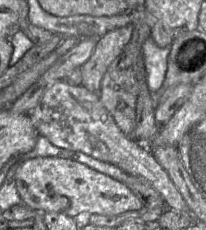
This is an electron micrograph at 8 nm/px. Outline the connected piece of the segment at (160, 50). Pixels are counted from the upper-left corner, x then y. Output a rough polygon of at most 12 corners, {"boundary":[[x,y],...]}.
{"boundary":[[151,38],[142,45],[147,85],[151,93],[163,85],[170,46]]}

